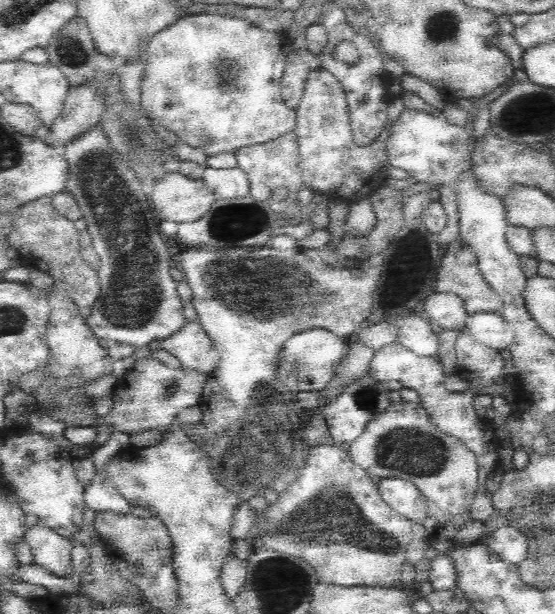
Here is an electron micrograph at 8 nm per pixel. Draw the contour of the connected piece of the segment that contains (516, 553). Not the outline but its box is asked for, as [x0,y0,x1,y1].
[486,526,530,566]

